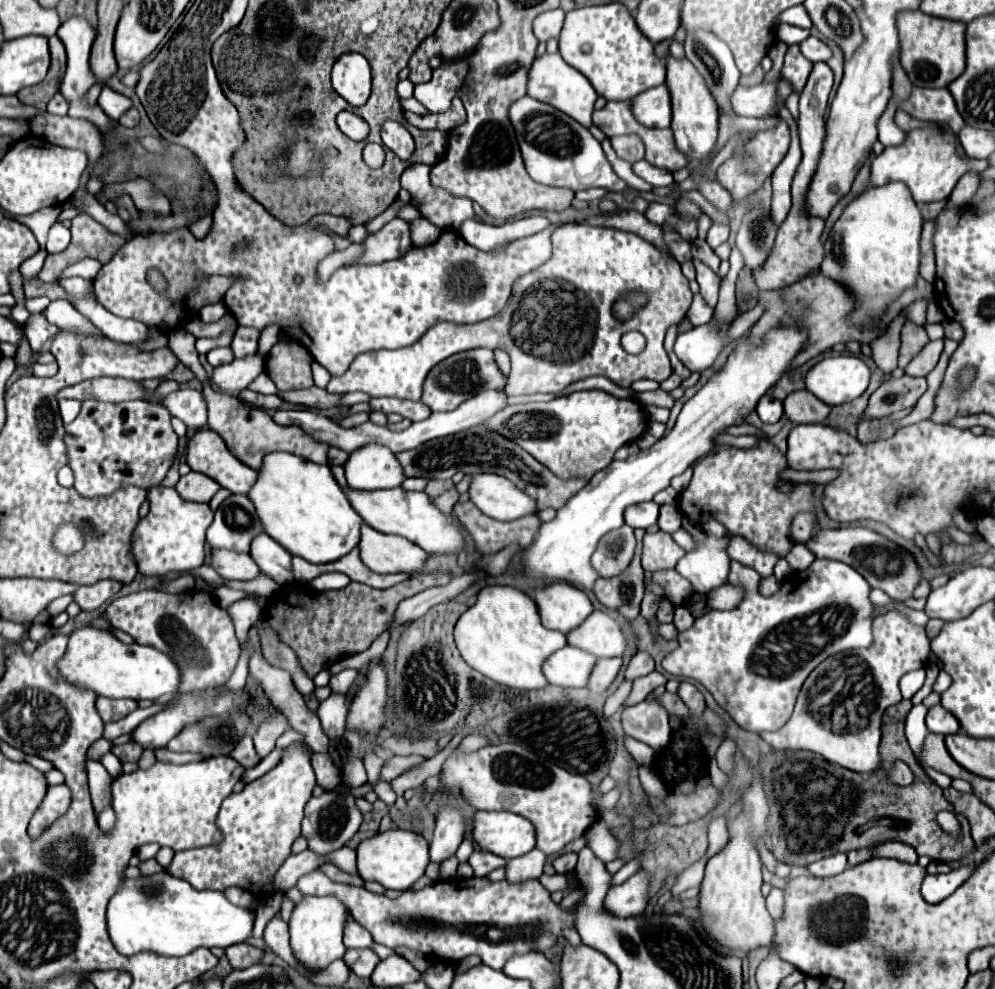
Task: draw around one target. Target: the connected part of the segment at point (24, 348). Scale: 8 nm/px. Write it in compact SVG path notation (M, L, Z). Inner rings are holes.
M20 326L20 330L22 330L22 334L23 334L23 340L22 340L22 344L20 344L20 346L17 349L17 353L14 357L14 360L17 365L18 364L26 365L32 359L32 349L31 349L29 342L24 334L23 329L21 329L21 328L22 327Z

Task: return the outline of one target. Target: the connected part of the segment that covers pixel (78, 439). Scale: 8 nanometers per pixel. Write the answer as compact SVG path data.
M86 400L82 402L82 410L78 418L70 424L66 424L66 436L64 442L68 446L68 466L74 472L74 488L82 496L108 496L116 492L122 486L140 486L144 490L158 486L166 472L172 466L176 448L178 448L178 436L172 430L170 424L170 412L162 404L154 404L148 400L132 400L132 402L100 402L100 400Z

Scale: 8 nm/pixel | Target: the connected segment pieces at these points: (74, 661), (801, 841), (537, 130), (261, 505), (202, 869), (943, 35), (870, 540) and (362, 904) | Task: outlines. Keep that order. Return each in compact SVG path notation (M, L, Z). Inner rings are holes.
M88 626L70 634L68 650L58 662L58 670L68 682L94 690L98 696L106 698L156 700L164 694L176 694L182 680L180 668L174 664L174 660L170 660L170 656L164 656L164 652L140 644L126 646L112 632Z
M902 700L884 712L880 754L882 764L888 766L886 770L856 774L806 750L774 750L762 756L758 766L764 776L764 790L770 804L770 834L764 842L776 860L792 866L808 866L810 862L838 852L850 852L890 840L912 846L918 856L942 862L962 860L974 852L976 846L964 814L956 814L962 826L962 840L954 840L942 832L936 822L936 814L940 810L954 812L954 806L944 798L942 788L928 778L908 746L904 736L904 720L910 708L912 702ZM896 760L904 760L912 768L916 778L910 786L890 784L888 776Z
M524 96L510 106L510 120L516 130L526 170L536 182L572 188L574 192L594 186L602 186L614 192L626 188L626 182L614 174L610 162L606 160L600 142L588 132L588 128L578 124L568 114L556 110L550 104L538 102L536 98Z
M272 452L264 458L262 470L258 470L258 482L248 492L248 498L254 502L266 534L282 544L292 556L300 556L312 564L326 564L340 560L358 546L364 520L352 508L346 492L338 486L336 478L330 472L330 466L326 464L314 464L288 452Z
M306 742L290 744L278 766L246 784L240 794L230 794L222 802L220 814L224 814L224 822L218 822L218 826L224 832L224 840L218 846L176 852L168 872L198 890L226 890L228 886L238 886L256 896L270 894L274 890L272 878L276 870L290 856L290 848L300 836L302 812L316 786L310 756L312 750Z
M902 12L898 16L900 64L914 86L946 88L966 70L966 26L926 16L924 12Z
M864 526L822 530L822 532L814 534L814 538L810 538L806 546L816 554L816 558L842 560L842 562L854 566L854 570L858 570L870 582L872 588L880 588L896 600L912 598L918 582L922 580L922 570L920 570L916 558L908 550L900 548L886 536L882 536L870 528L864 528Z
M322 872L304 874L296 888L302 894L334 894L346 904L350 916L364 926L376 944L388 948L406 946L426 954L434 962L458 962L466 956L480 956L482 964L502 970L504 962L518 952L546 952L562 936L564 926L574 926L572 910L560 910L550 900L550 892L538 880L512 884L508 880L492 882L486 876L462 880L440 880L422 890L406 890L398 898L372 894L366 888L336 884Z

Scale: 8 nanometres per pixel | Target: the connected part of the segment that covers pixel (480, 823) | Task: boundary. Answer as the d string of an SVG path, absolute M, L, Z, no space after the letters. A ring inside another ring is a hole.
M476 812L472 834L480 848L506 860L524 856L536 846L532 822L514 812Z

